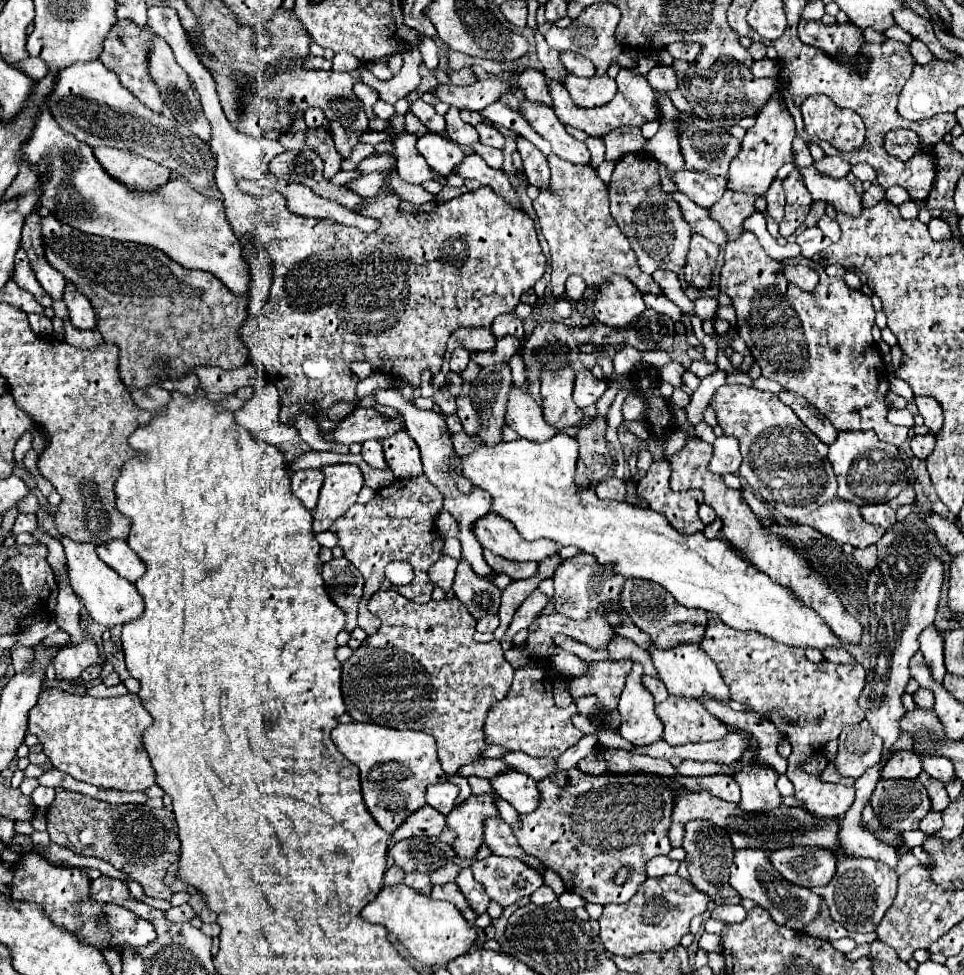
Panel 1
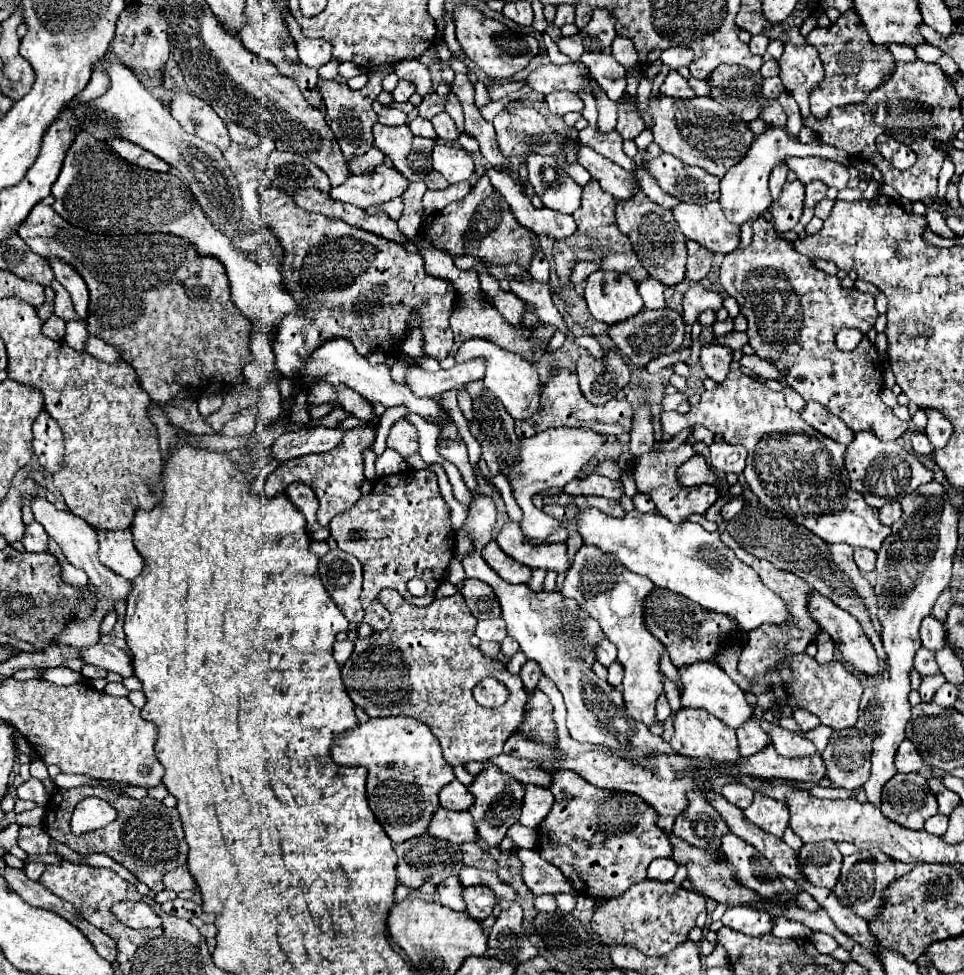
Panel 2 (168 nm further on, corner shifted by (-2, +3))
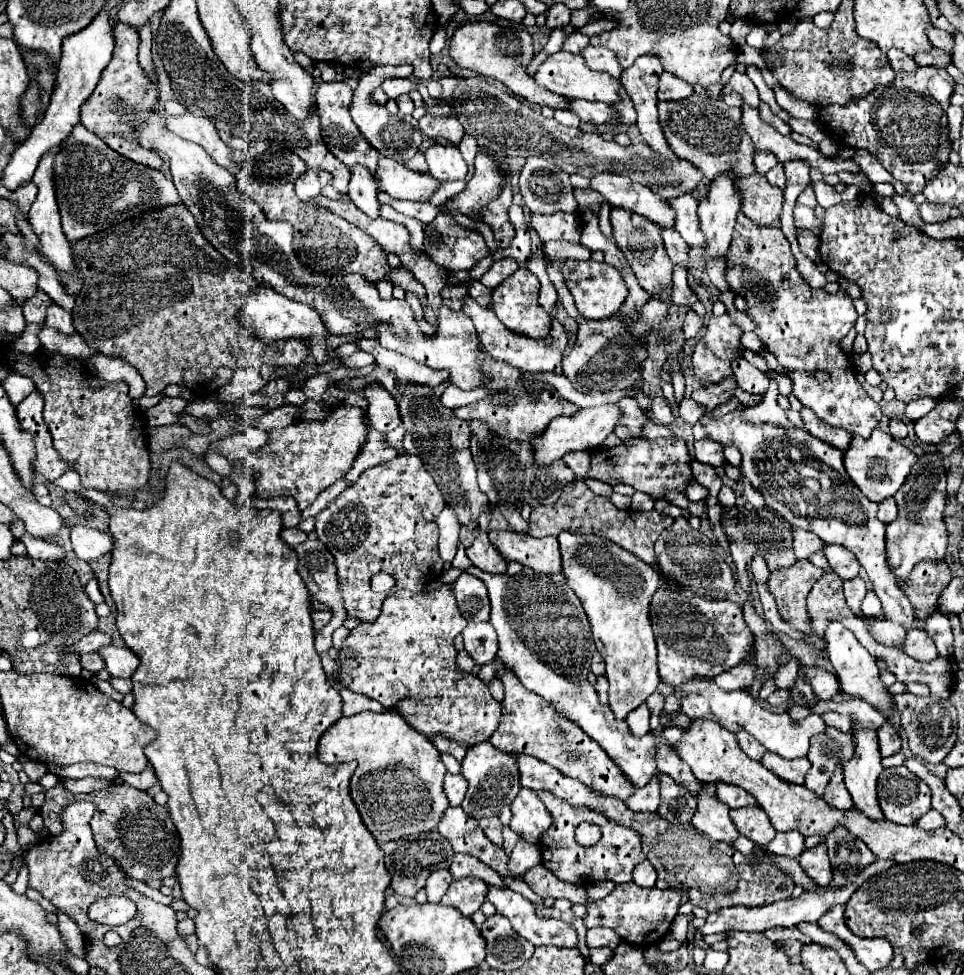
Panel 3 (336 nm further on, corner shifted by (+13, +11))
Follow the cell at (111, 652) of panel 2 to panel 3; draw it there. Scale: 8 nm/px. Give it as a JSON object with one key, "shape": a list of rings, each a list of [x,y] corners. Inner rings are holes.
{"shape":[[[108,645],[108,647],[100,649],[98,653],[104,657],[106,669],[112,677],[132,677],[140,665],[138,655],[132,653],[132,649],[128,649],[128,647]]]}

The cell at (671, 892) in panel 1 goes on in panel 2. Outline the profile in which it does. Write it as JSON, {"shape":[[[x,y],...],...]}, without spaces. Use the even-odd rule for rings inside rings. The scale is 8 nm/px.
{"shape":[[[645,879],[617,899],[601,905],[591,919],[593,931],[601,937],[603,945],[629,945],[647,957],[663,957],[671,953],[681,941],[687,941],[689,931],[695,927],[695,919],[705,911],[707,901],[701,893],[685,889],[673,881],[661,883]]]}

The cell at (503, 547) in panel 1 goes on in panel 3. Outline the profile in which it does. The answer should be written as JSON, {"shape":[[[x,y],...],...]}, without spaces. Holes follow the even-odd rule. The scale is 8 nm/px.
{"shape":[[[488,531],[488,537],[508,561],[518,561],[526,567],[532,567],[536,573],[546,575],[562,571],[562,559],[556,537],[536,539],[526,533],[514,531]]]}

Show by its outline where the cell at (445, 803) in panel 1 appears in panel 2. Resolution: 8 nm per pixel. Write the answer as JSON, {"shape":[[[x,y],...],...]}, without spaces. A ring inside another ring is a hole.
{"shape":[[[457,779],[451,781],[451,783],[447,783],[439,791],[439,805],[445,807],[445,809],[449,809],[449,811],[467,811],[471,803],[473,803],[471,793]]]}

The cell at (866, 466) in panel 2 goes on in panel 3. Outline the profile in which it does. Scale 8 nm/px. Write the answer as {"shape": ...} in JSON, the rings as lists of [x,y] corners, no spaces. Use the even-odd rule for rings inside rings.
{"shape":[[[874,429],[874,433],[868,439],[854,435],[852,445],[848,447],[848,453],[844,453],[844,465],[846,465],[848,475],[858,485],[858,489],[870,501],[876,501],[876,503],[884,501],[886,497],[896,495],[896,491],[906,481],[914,463],[916,463],[916,455],[908,447],[904,447],[902,443],[898,443],[894,437],[890,437],[888,433],[884,433],[880,429]]]}

